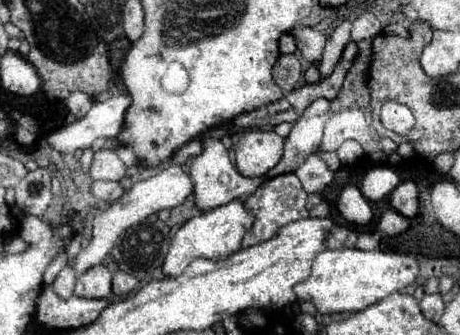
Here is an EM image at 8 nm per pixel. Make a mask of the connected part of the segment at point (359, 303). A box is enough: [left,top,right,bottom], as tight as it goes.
[295,249,419,313]

